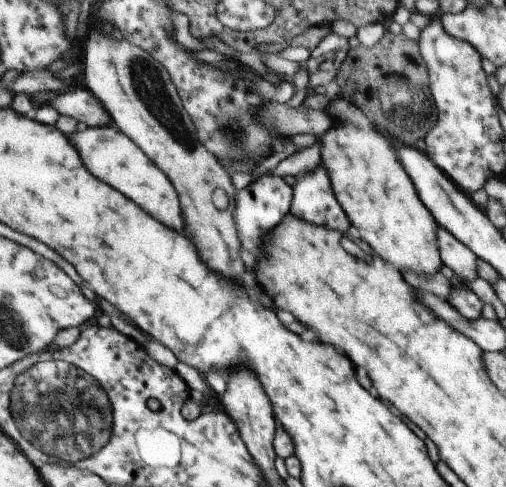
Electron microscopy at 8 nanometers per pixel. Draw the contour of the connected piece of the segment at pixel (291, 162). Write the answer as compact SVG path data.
M319 140L310 147L294 152L281 160L277 166L266 172L264 175L279 175L287 177L287 175L294 178L307 175L309 171L315 171L322 162L322 147L319 145Z

